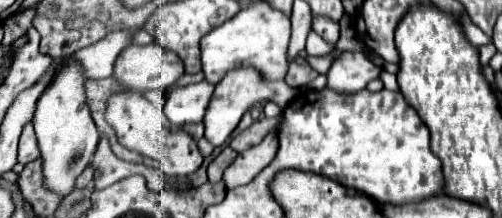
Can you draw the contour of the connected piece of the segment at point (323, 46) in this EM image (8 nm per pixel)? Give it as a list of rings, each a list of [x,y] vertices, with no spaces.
[[[314,31],[308,33],[308,41],[306,41],[308,55],[328,55],[330,51],[334,51],[334,47],[336,47],[336,45],[326,43],[326,41],[320,39],[320,35],[316,35]]]

